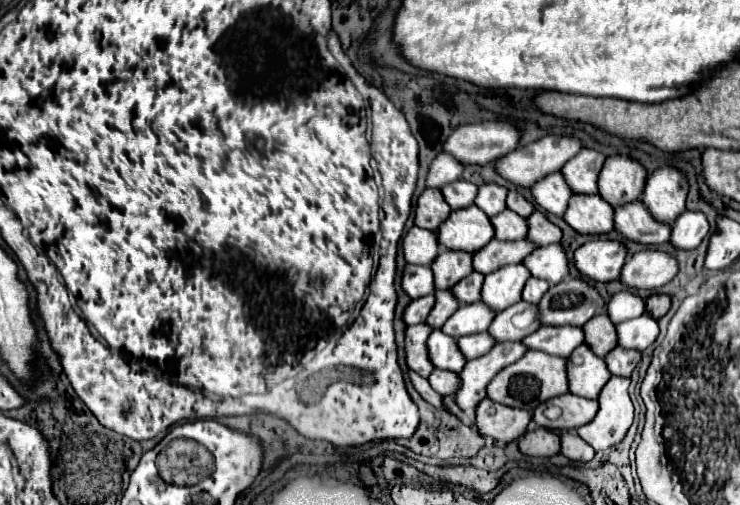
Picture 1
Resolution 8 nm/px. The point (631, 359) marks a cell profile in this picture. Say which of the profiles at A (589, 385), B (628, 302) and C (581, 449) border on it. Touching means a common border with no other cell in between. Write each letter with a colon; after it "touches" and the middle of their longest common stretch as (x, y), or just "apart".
A: touches (607, 367)
B: apart
C: apart

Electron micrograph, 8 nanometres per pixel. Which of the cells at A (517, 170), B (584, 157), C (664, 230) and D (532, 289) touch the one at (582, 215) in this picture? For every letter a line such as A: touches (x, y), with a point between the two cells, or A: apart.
A: apart
B: touches (585, 193)
C: touches (613, 217)
D: apart

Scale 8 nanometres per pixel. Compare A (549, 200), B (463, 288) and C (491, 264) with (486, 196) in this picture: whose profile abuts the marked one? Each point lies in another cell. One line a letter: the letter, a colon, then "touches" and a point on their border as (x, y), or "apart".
A: apart
B: apart
C: apart

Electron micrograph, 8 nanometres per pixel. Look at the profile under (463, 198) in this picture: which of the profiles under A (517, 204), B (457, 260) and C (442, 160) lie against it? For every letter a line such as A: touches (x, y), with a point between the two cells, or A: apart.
A: apart
B: apart
C: touches (450, 182)

